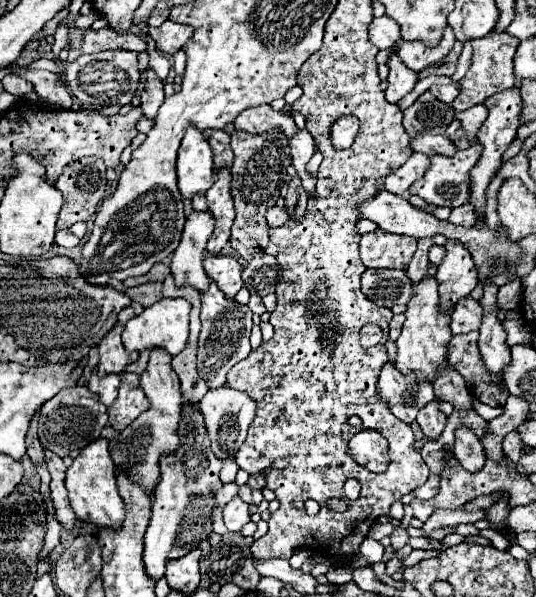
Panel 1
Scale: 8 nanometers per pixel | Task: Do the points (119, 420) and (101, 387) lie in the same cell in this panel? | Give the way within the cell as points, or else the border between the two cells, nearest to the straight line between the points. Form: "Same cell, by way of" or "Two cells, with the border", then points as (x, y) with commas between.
Two cells, with the border (107, 407), (110, 407), (114, 403), (114, 400), (117, 398), (119, 385), (121, 382), (121, 378), (119, 377), (119, 375)

